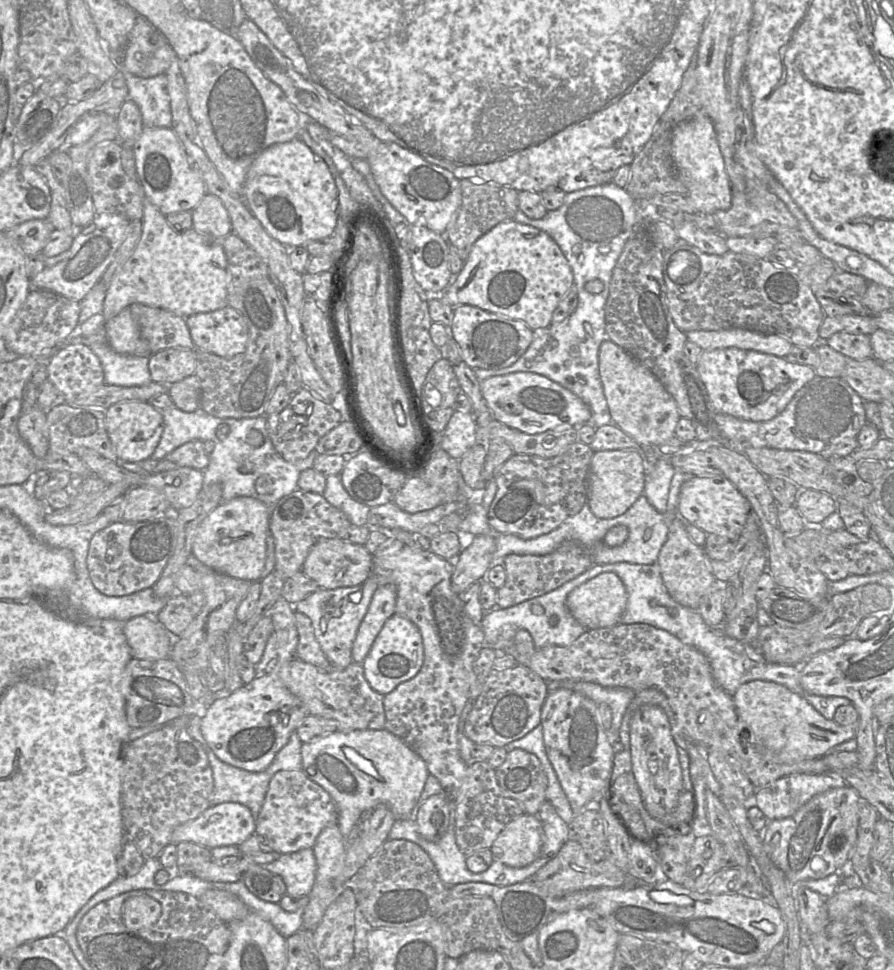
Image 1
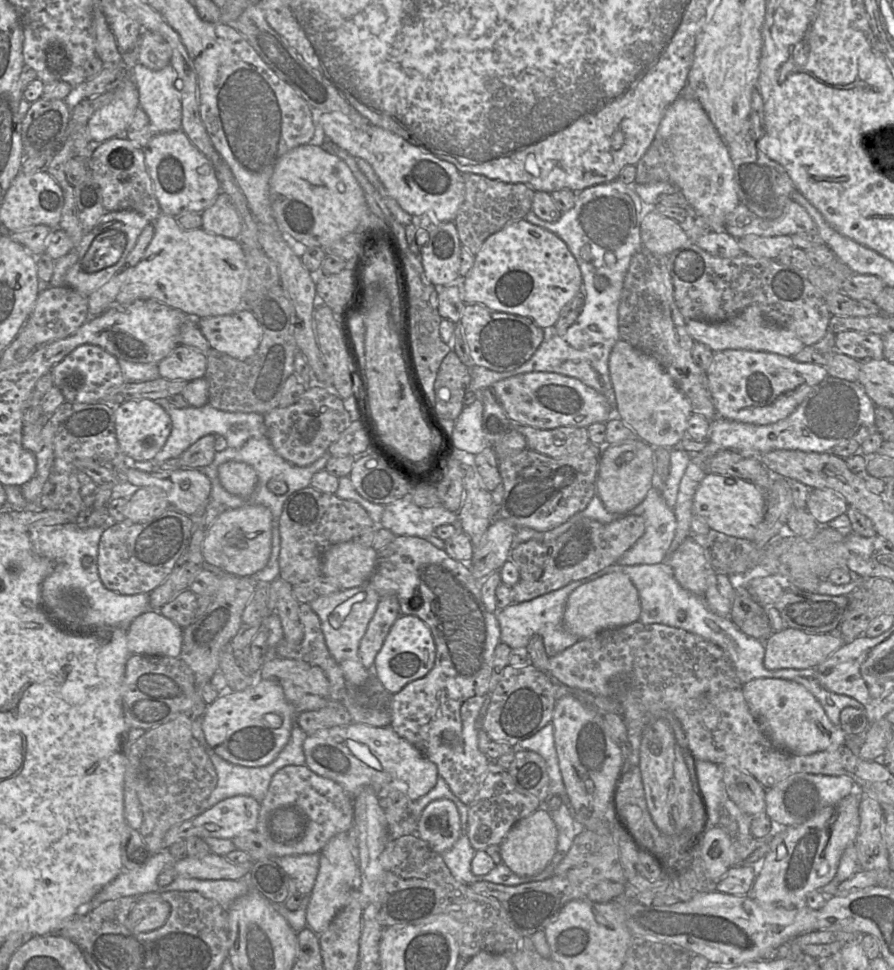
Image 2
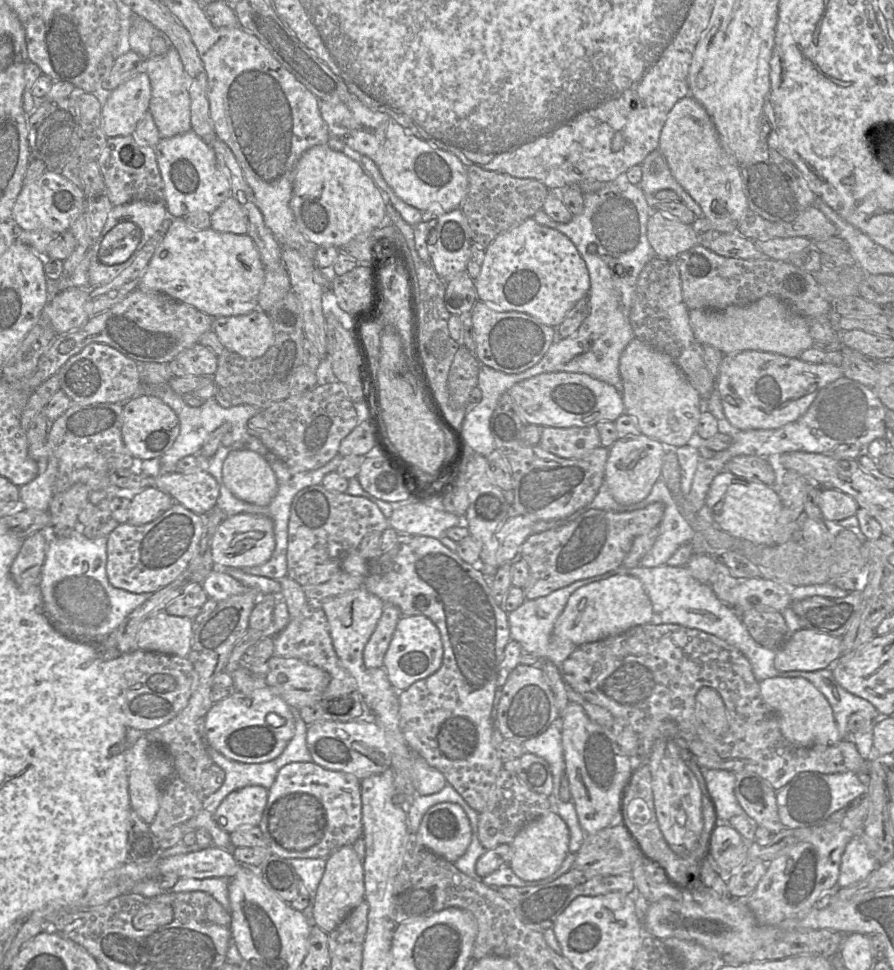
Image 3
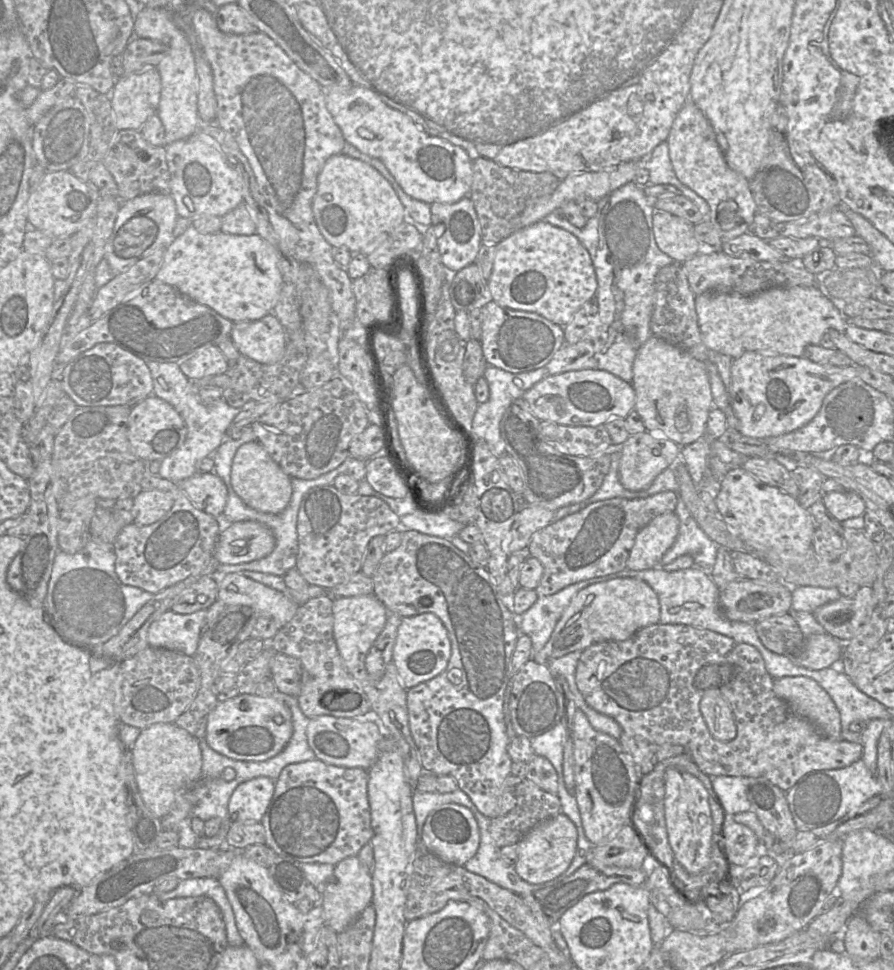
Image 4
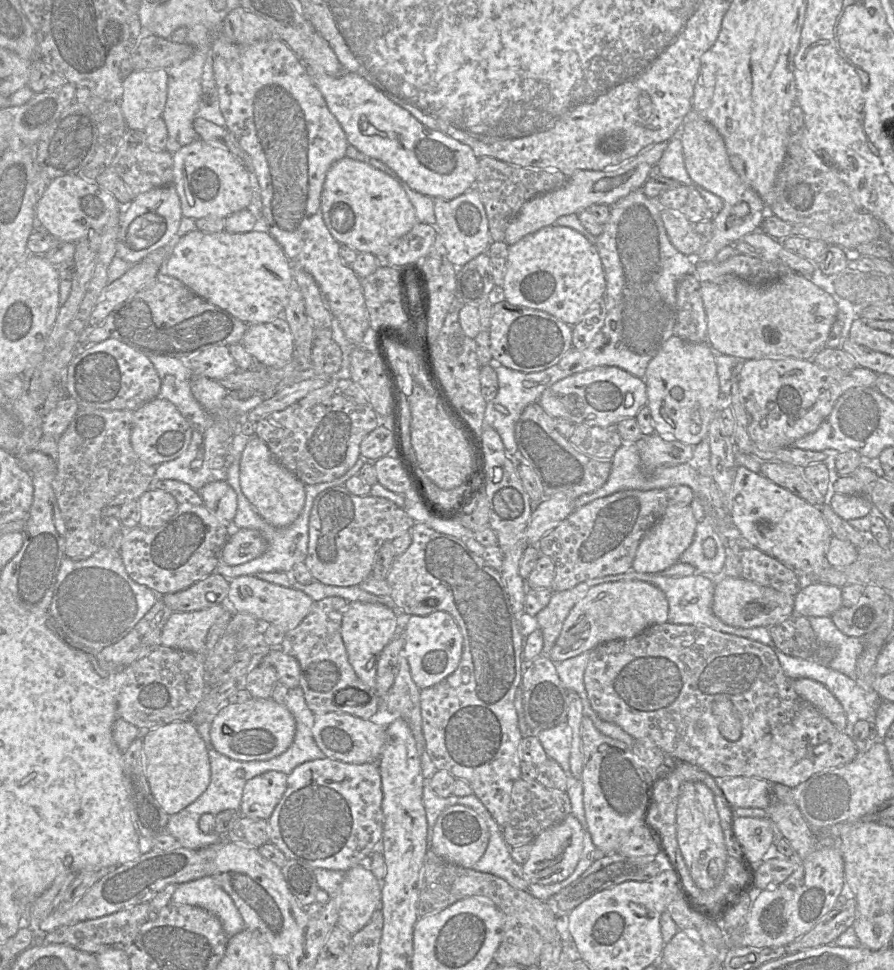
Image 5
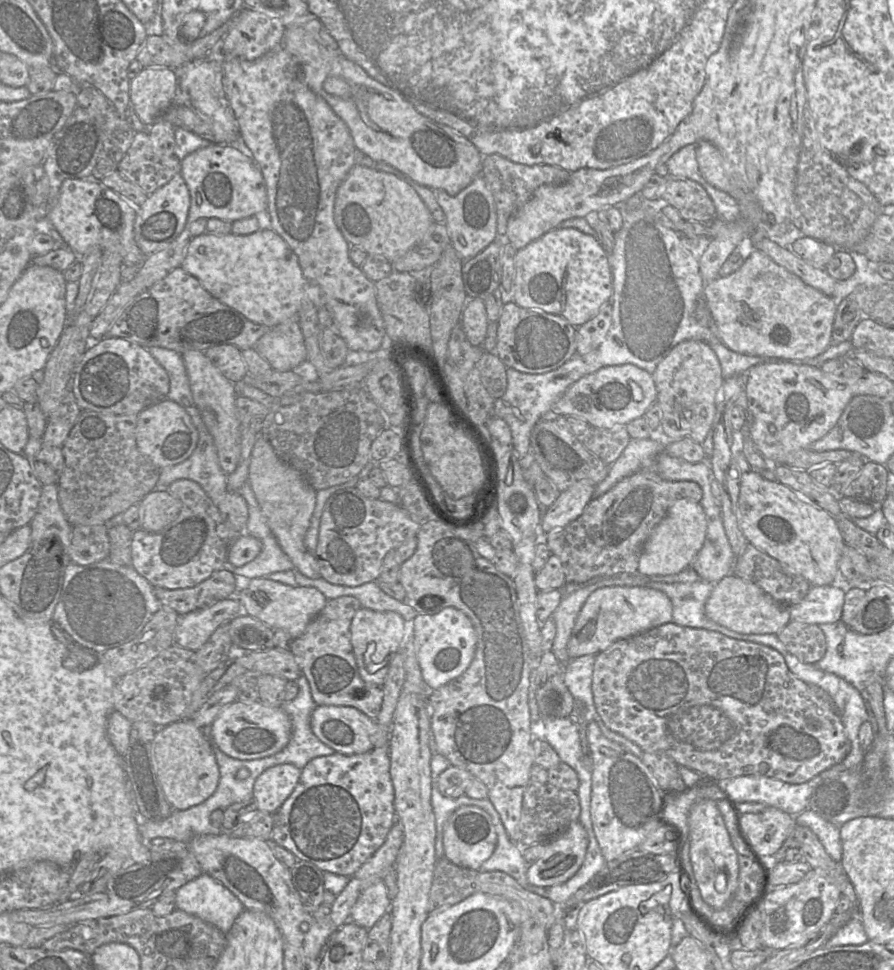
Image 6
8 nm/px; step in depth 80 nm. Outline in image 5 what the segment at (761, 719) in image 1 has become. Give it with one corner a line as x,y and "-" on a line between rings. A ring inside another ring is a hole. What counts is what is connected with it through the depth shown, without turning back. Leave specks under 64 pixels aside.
809,678
794,679
792,683
800,697
815,706
839,730
845,729
847,718
843,707
824,685

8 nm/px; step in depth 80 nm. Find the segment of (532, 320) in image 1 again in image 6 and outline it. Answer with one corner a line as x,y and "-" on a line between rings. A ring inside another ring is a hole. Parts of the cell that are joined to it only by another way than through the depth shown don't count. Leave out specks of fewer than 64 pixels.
557,227
518,249
514,265
512,302
561,316
575,327
595,317
613,294
609,253
600,239
576,228

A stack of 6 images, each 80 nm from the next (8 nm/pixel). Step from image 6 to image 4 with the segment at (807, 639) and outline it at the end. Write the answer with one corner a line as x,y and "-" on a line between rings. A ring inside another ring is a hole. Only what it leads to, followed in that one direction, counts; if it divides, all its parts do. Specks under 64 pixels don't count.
790,613
773,615
754,625
762,644
774,653
794,656
805,645
806,636

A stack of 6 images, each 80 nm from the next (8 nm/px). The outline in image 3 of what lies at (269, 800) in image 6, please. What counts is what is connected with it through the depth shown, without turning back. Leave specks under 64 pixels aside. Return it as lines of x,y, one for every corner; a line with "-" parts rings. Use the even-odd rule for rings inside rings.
253,785
231,792
215,812
216,824
228,833
259,826
267,804
268,791
263,786

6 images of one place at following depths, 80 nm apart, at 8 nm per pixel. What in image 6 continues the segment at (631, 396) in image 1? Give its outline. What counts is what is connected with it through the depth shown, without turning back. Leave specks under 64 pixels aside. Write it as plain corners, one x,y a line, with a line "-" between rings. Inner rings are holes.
682,341
657,365
652,377
657,391
655,403
661,408
664,433
676,441
688,438
701,444
712,431
716,398
724,383
715,352
705,342

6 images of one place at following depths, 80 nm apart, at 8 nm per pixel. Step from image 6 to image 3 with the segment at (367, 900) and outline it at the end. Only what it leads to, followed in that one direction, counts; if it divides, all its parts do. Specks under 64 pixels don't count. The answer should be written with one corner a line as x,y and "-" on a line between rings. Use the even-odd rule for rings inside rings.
343,846
326,858
325,871
314,896
312,924
329,933
364,901
363,863
351,846

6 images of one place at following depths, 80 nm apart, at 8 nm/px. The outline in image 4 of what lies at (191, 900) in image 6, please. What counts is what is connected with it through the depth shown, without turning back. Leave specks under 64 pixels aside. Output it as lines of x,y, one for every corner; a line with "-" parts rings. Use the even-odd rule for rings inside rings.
194,878
181,880
174,890
160,894
157,898
161,902
166,902
174,898
196,896
209,897
218,905
226,927
228,946
243,945
244,941
237,929
232,906
218,879

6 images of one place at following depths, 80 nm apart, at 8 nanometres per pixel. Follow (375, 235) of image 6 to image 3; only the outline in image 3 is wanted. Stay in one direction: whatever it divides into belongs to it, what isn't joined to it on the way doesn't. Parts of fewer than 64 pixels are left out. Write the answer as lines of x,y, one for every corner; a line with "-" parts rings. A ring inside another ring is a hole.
327,145
313,146
303,153
297,163
290,207
300,232
317,245
340,247
359,235
377,229
387,218
387,203
390,203
388,197
377,187
359,162
330,149

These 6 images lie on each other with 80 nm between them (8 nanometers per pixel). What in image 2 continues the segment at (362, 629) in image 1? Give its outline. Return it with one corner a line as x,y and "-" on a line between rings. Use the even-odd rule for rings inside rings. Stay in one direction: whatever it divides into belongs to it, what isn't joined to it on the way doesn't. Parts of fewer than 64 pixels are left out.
393,595
380,596
375,613
359,645
359,658
365,668
372,670
376,655
382,648
390,628
400,615
396,597

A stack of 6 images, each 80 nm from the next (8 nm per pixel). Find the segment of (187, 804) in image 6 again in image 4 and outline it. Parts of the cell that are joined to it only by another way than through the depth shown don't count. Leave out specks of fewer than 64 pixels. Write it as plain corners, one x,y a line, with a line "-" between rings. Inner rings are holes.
157,723
143,729
130,750
138,791
146,807
159,819
168,813
180,790
202,778
199,740
175,723

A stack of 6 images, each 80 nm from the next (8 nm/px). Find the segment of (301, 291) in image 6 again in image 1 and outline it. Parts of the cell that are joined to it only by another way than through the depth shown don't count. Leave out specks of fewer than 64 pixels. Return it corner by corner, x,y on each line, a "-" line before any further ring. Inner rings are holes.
145,200
142,235
132,255
113,276
105,294
105,322
132,304
167,310
184,318
227,306
228,260
214,238
194,229
176,232
156,206

